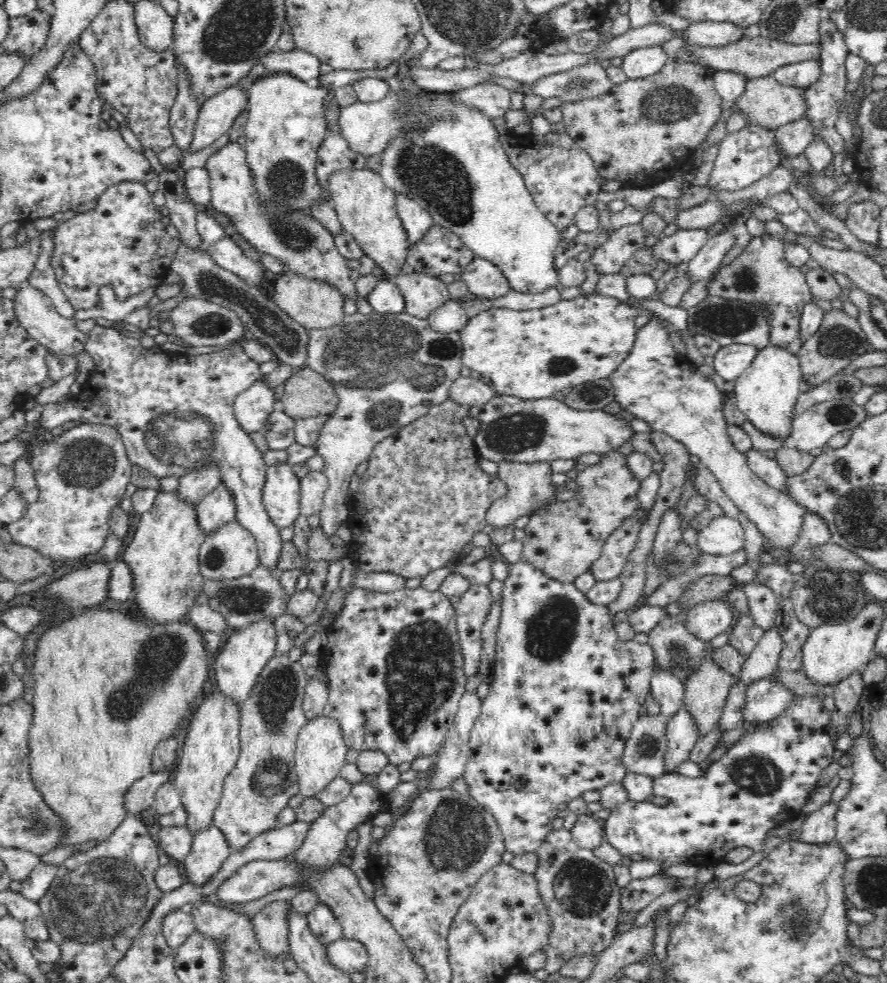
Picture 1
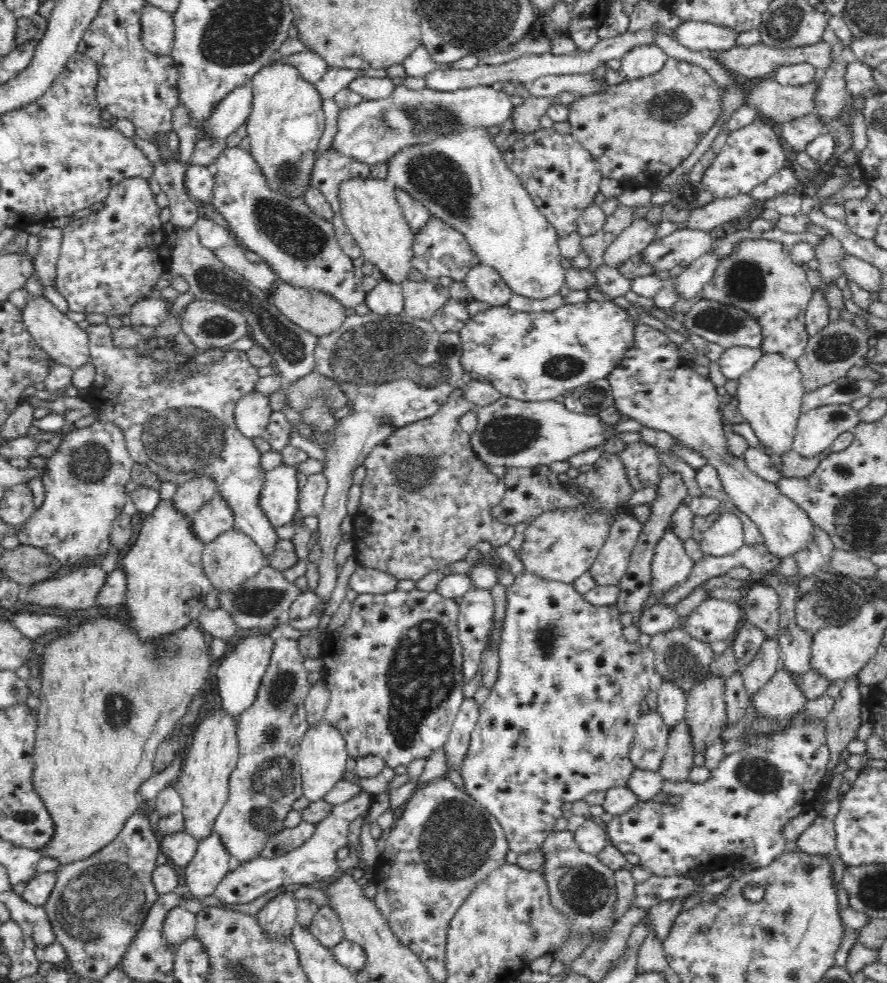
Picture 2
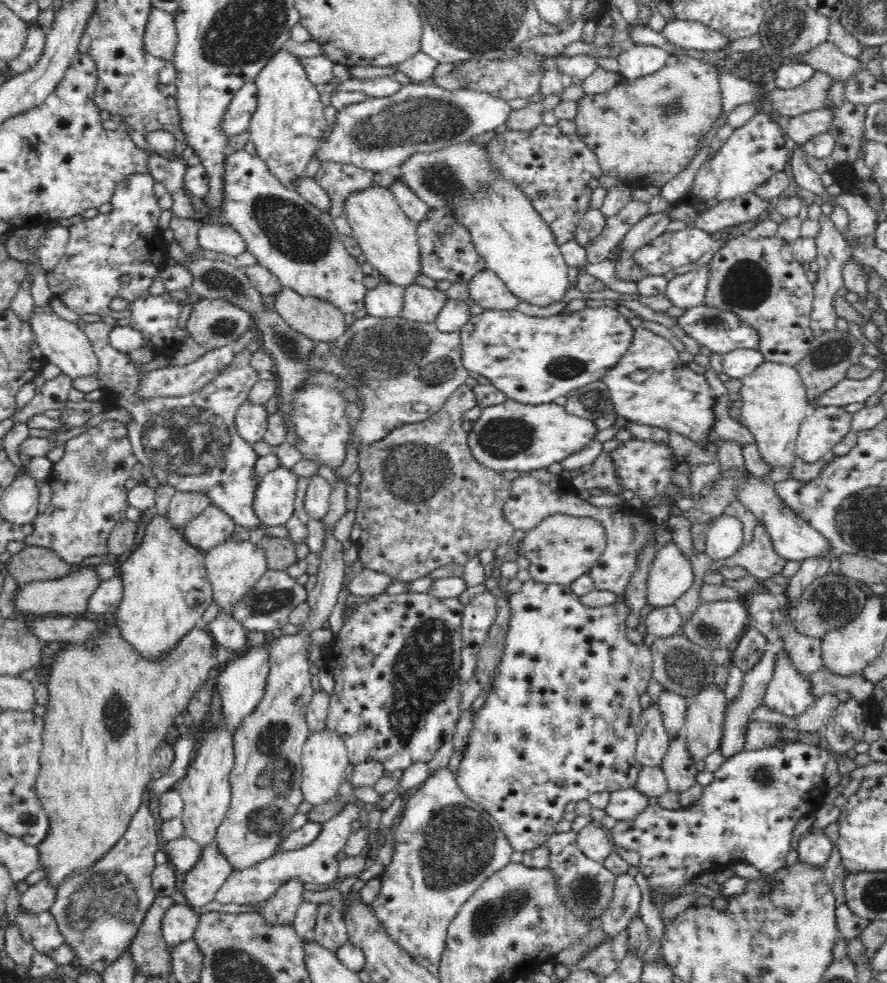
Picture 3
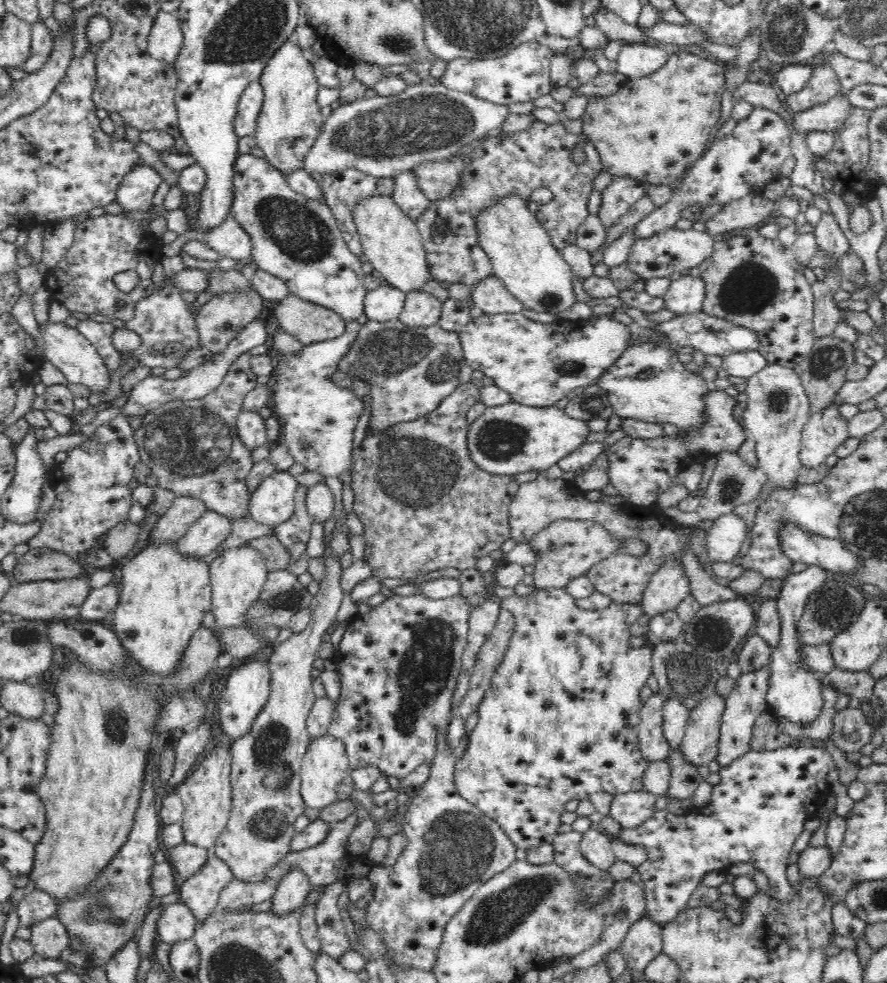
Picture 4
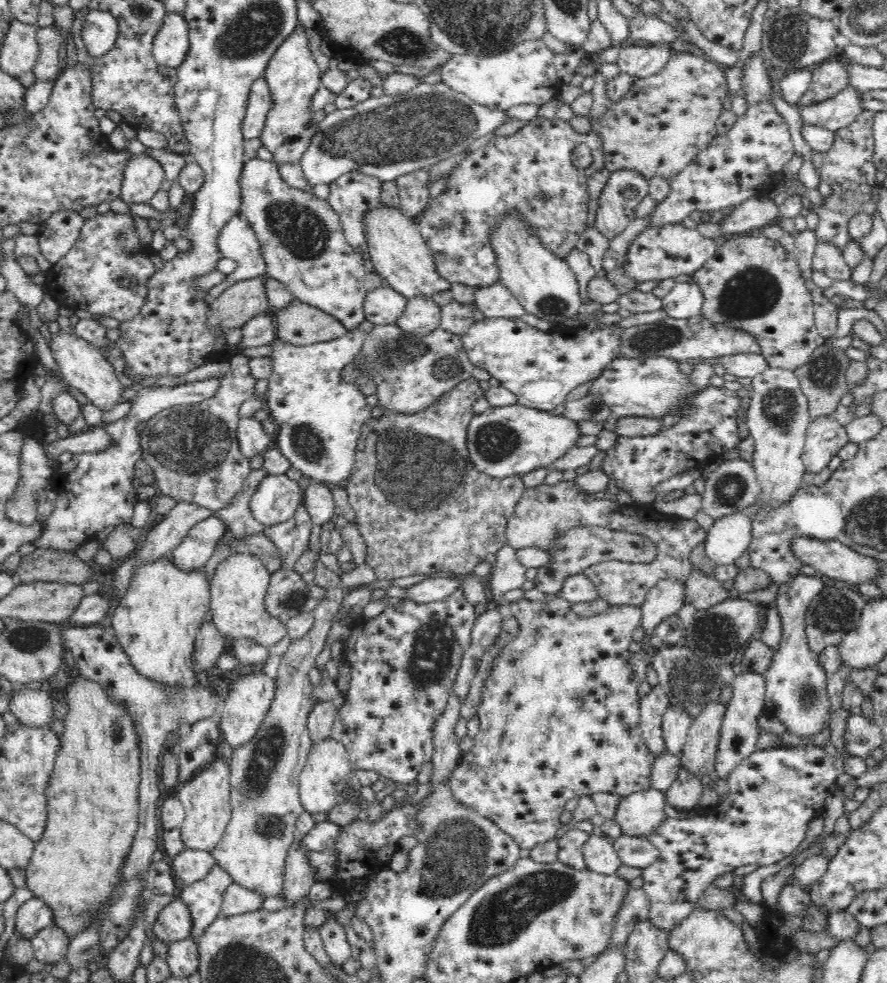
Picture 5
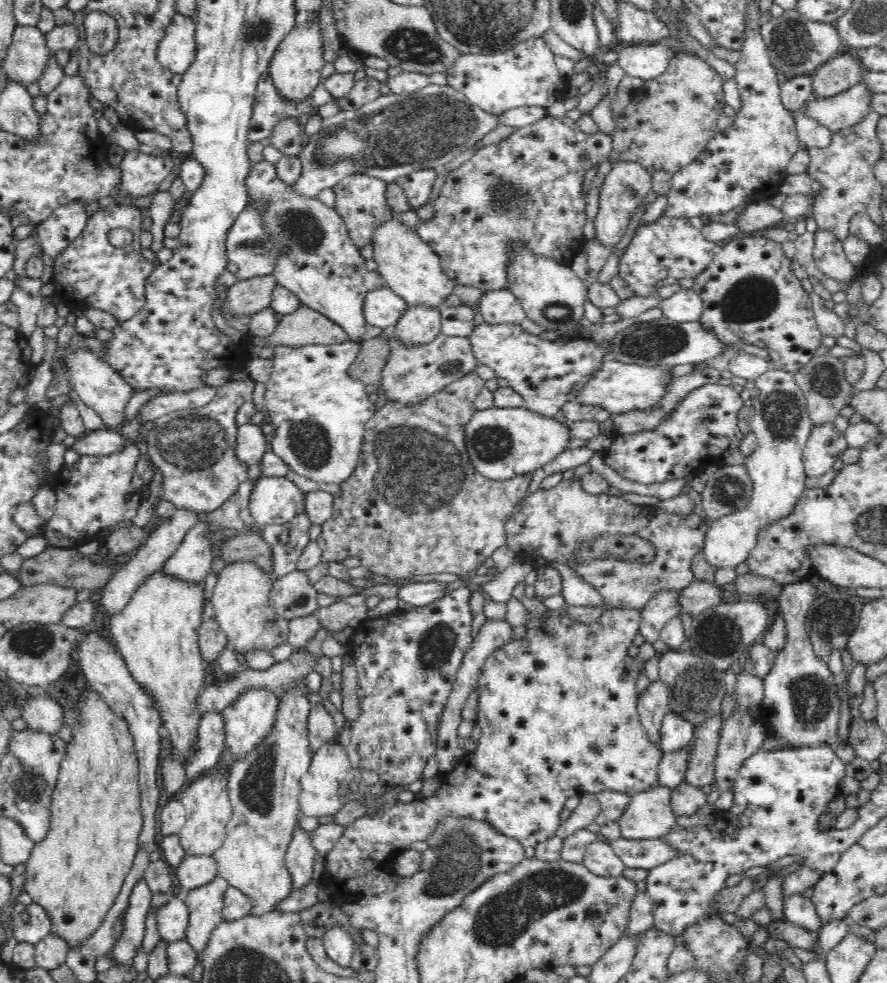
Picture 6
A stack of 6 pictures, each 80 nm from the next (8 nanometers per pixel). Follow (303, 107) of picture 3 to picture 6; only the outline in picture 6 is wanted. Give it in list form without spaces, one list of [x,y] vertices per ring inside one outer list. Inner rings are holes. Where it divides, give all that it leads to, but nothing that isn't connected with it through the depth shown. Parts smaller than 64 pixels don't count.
[[[320,21],[298,22],[294,28],[282,39],[278,50],[274,54],[269,66],[269,74],[274,86],[286,101],[299,103],[313,93],[314,88],[321,83],[321,72],[324,68],[324,40]],[[282,118],[278,122],[278,126],[274,126],[274,132],[268,138],[270,145],[278,148],[289,157],[299,156],[310,138],[296,119]]]

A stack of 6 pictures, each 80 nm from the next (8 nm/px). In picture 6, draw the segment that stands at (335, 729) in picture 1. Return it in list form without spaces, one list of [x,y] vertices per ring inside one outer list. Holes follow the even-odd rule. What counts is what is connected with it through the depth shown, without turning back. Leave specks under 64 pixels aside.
[[[337,741],[326,742],[313,754],[308,774],[301,779],[299,807],[301,814],[318,819],[320,825],[335,823],[334,816],[345,799],[340,797],[340,784],[350,778],[352,764],[344,747]]]

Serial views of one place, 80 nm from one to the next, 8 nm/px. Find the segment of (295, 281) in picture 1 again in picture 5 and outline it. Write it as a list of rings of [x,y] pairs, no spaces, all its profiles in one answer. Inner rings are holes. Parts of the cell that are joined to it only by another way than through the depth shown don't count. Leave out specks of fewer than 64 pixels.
[[[297,299],[277,315],[275,336],[292,345],[306,346],[316,342],[331,342],[347,332],[346,327],[332,315]]]

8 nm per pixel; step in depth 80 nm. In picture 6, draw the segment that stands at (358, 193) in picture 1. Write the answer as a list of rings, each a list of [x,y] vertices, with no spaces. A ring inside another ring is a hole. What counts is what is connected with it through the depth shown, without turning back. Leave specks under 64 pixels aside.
[[[393,216],[382,226],[376,226],[372,236],[373,258],[377,263],[377,273],[385,286],[402,298],[408,307],[424,306],[438,309],[450,294],[454,293],[455,284],[443,272],[440,257],[434,253],[415,229],[408,229]]]

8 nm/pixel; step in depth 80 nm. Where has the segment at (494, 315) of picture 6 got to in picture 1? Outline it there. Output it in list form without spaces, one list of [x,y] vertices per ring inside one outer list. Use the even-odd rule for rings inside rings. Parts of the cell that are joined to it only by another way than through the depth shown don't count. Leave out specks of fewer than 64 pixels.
[[[474,256],[459,279],[477,298],[486,298],[492,302],[506,297],[512,291],[502,271],[479,256]]]

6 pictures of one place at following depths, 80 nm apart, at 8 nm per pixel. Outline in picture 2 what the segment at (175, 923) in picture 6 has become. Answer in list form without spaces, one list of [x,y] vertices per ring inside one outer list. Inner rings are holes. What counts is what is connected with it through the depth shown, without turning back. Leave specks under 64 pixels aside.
[[[179,905],[170,910],[170,912],[166,915],[166,918],[163,922],[163,935],[164,938],[166,938],[168,944],[174,948],[181,942],[184,942],[187,938],[194,937],[195,928],[196,914],[188,911],[184,905]]]

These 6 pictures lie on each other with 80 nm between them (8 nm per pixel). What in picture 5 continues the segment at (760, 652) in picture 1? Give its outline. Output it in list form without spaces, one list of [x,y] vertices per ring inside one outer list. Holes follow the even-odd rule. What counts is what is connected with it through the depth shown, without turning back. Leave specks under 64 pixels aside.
[[[752,672],[740,673],[736,675],[736,678],[732,682],[733,685],[733,696],[732,700],[728,702],[726,712],[721,724],[721,737],[719,740],[719,747],[715,759],[715,770],[718,777],[724,781],[728,781],[730,773],[736,768],[742,760],[745,760],[754,754],[754,752],[759,751],[756,744],[758,744],[758,736],[760,736],[760,728],[758,726],[758,718],[763,715],[765,707],[765,675],[756,674]]]

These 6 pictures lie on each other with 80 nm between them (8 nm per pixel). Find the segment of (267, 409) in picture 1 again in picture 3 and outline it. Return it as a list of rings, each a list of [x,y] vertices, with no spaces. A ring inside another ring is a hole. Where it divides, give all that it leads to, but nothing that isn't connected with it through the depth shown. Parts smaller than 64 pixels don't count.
[[[249,400],[246,401],[238,410],[235,424],[241,437],[253,445],[263,440],[269,415],[264,405],[252,404]]]

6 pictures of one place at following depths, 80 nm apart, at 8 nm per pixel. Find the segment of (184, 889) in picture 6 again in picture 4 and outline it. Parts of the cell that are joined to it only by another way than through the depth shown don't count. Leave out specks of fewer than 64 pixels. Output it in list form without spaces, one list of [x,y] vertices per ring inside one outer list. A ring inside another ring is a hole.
[[[182,842],[168,851],[170,852],[170,864],[182,876],[182,880],[198,874],[198,870],[202,870],[208,858],[207,849],[194,846],[189,842]]]

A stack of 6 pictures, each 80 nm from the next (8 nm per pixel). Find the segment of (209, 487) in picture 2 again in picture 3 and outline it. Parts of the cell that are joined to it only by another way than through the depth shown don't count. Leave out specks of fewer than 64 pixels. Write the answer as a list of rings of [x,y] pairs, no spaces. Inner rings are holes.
[[[176,490],[165,516],[176,530],[183,530],[192,518],[196,518],[210,504],[209,496],[203,492]]]

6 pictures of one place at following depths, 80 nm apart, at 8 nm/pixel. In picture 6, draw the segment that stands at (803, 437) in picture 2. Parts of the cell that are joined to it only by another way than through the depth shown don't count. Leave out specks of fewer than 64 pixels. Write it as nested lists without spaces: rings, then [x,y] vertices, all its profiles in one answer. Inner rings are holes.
[[[834,424],[814,427],[803,450],[805,473],[816,478],[824,476],[848,447],[845,433],[836,431]]]

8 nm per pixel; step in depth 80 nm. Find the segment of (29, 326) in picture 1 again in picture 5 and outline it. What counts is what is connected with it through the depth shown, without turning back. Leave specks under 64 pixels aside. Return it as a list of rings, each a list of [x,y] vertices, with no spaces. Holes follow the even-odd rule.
[[[61,330],[56,335],[52,334],[50,348],[65,382],[79,389],[92,402],[92,405],[98,406],[103,412],[110,412],[120,404],[125,388],[116,377],[112,364],[106,361],[100,350],[96,350],[94,346],[76,334],[64,334]]]

